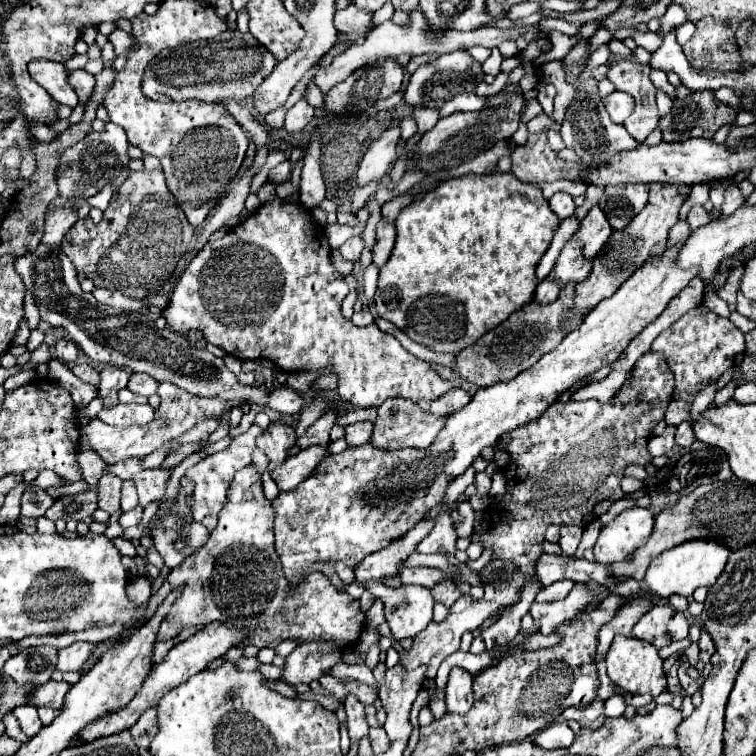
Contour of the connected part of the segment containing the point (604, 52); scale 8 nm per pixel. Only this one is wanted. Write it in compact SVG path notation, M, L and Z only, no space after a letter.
M602 45L602 47L598 47L598 49L590 55L588 67L590 67L590 69L600 67L600 65L604 65L604 63L608 61L608 57L610 57L610 51L608 51L608 47L606 47L606 45Z

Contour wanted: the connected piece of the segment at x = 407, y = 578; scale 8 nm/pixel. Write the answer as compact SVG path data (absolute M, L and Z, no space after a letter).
M402 567L398 573L402 585L426 585L426 587L434 587L442 577L450 577L448 573L442 573L438 569L432 567Z

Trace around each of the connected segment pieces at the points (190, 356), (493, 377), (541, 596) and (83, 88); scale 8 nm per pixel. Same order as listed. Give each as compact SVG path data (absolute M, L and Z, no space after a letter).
M40 243L36 251L24 257L16 257L16 273L22 277L24 285L30 287L34 303L40 309L42 321L50 323L52 327L66 329L72 341L90 359L98 363L118 365L128 371L146 373L154 377L158 383L168 381L200 397L242 399L246 403L256 403L260 407L268 407L272 411L288 415L300 413L304 407L304 399L300 397L300 393L290 389L288 385L272 389L270 393L260 393L258 385L242 385L236 379L236 375L224 365L222 357L216 357L206 349L192 347L186 337L176 335L168 327L156 329L150 317L140 313L116 311L112 307L96 303L92 293L84 293L80 289L76 271L60 247L48 247Z
M568 283L566 287L560 289L560 295L552 305L546 305L546 307L540 307L540 305L536 307L534 303L524 305L508 321L488 331L474 345L462 349L456 357L454 371L458 371L462 379L474 383L476 387L488 387L488 385L494 385L496 381L514 379L518 373L532 367L544 353L552 351L562 341L558 323L568 311L568 307L572 307L572 297L574 297L574 283Z
M556 581L544 589L538 591L536 595L536 601L540 603L546 603L546 601L558 601L558 599L564 599L570 591L572 591L574 583L572 581Z
M78 69L78 71L72 71L70 73L70 85L76 89L78 97L80 97L80 103L82 101L88 101L92 89L94 89L94 75L88 73L86 69Z

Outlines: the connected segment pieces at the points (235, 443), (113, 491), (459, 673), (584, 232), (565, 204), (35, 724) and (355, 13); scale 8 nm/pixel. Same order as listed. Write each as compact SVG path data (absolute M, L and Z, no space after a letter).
M254 423L246 433L236 435L232 439L232 443L224 451L202 459L198 465L194 465L194 467L190 467L186 471L186 479L194 483L194 493L192 493L190 501L188 501L188 507L192 511L192 517L198 523L202 523L204 527L208 527L208 531L212 531L216 527L216 517L218 517L218 513L220 513L220 509L224 505L224 497L226 497L228 485L234 479L234 473L252 463L252 451L256 449L256 437L262 435L262 433L264 433L264 429Z
M102 473L98 482L98 507L108 513L120 509L120 487L122 479L116 479L112 473Z
M454 667L446 685L446 707L452 715L466 715L472 707L472 675L460 667Z
M592 207L590 213L580 221L580 227L572 235L572 239L580 239L584 243L584 247L582 247L584 259L592 261L596 255L600 255L600 251L608 243L610 235L612 235L612 229L610 229L610 223L604 217L602 209Z
M554 193L554 195L548 199L548 203L550 203L552 211L554 211L560 219L570 217L570 215L574 213L574 209L576 209L576 205L574 205L574 201L572 201L572 197L570 197L568 193Z
M20 705L20 707L16 707L12 713L18 717L20 727L22 727L22 731L24 731L26 737L34 737L34 735L44 727L42 721L38 719L36 707L32 707L32 705Z
M348 5L346 9L336 11L334 15L334 27L340 33L352 33L352 31L366 31L372 21L372 15L366 11L356 9L356 5Z

